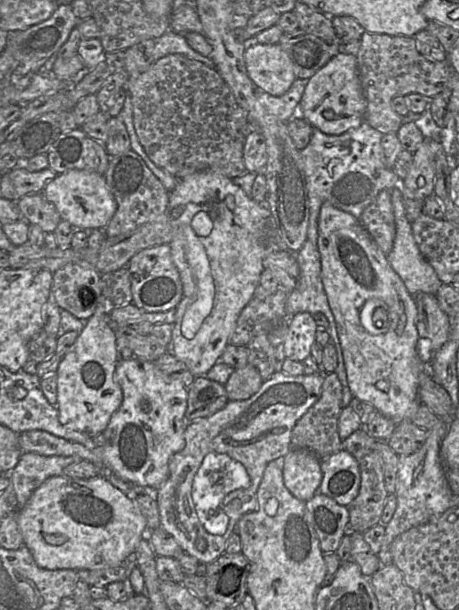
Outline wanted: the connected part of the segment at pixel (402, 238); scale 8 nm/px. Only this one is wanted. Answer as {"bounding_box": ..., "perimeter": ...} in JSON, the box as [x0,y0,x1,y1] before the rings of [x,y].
{"bounding_box":[387,188,443,296],"perimeter":[[[393,188],[392,190],[390,190],[390,192],[394,212],[396,234],[392,250],[387,254],[388,262],[390,263],[394,271],[400,276],[408,292],[412,296],[415,296],[421,292],[435,295],[443,283],[438,278],[433,267],[424,258],[415,242],[411,223],[406,217],[401,191],[399,189]]]}

